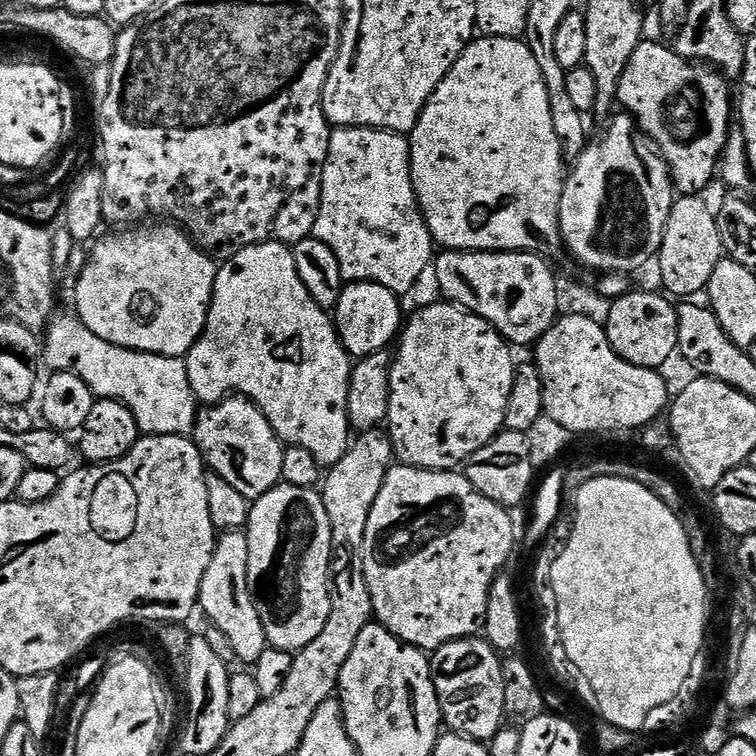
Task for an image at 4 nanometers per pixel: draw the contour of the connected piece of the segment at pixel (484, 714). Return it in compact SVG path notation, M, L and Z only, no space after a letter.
M487 639L446 642L431 653L432 681L438 694L443 723L460 736L490 742L505 727L506 686L504 660Z

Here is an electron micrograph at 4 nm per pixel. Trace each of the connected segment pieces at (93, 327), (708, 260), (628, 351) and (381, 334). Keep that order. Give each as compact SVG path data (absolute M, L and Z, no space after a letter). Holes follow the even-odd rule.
M136 226L106 237L94 248L76 286L76 314L98 338L155 356L187 357L204 333L212 305L217 261L197 246L187 232L176 226Z
M684 194L673 203L670 218L666 222L666 234L658 257L660 280L664 283L663 291L673 297L696 298L705 291L714 274L714 266L725 259L722 238L718 232L716 213L696 194ZM673 292L673 293L672 293ZM676 295L676 296L675 296Z
M629 290L625 296L611 301L607 305L606 331L610 346L626 362L660 370L678 352L678 314L677 305L667 295L657 292Z
M352 282L340 293L334 309L334 323L349 357L373 356L376 352L385 351L388 343L397 339L402 328L402 316L400 320L400 304L396 300L399 300L397 293L377 284Z

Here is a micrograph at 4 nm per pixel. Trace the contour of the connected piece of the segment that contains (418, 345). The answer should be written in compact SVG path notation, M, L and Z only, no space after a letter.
M439 302L440 304L428 304L420 308L412 317L407 317L402 331L398 336L400 349L395 349L392 369L390 370L390 406L388 407L388 419L386 421L386 435L392 442L392 450L395 459L401 465L409 468L431 468L433 470L456 470L461 467L482 446L486 446L496 436L499 436L504 428L506 418L506 402L510 398L512 383L516 377L517 361L512 361L513 349L507 340L486 323L482 317L473 312L467 312L465 308L451 302Z

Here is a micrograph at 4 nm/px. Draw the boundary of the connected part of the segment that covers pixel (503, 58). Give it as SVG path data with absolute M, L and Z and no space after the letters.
M481 35L479 38L473 39L472 43L467 44L464 48L464 53L457 58L454 66L446 74L446 78L442 78L442 82L434 90L434 94L430 99L428 99L428 105L422 110L415 130L410 134L410 143L412 145L412 181L414 182L414 190L416 191L416 201L420 204L420 213L424 215L424 221L427 222L433 241L437 245L444 244L440 246L448 250L459 250L461 252L534 252L537 254L549 254L548 252L561 251L560 199L562 198L562 190L564 189L564 181L566 179L566 161L564 159L564 153L560 150L558 134L554 134L554 122L550 118L550 98L546 94L546 82L542 82L542 70L538 70L538 62L534 62L534 54L523 39L517 38L511 40L510 38Z

